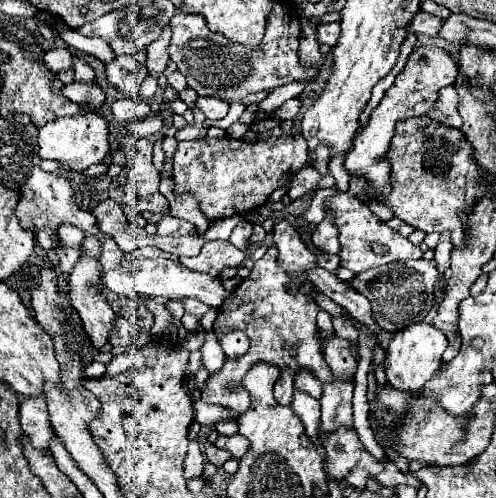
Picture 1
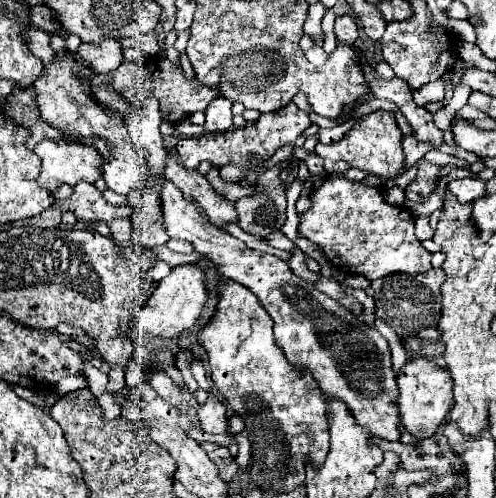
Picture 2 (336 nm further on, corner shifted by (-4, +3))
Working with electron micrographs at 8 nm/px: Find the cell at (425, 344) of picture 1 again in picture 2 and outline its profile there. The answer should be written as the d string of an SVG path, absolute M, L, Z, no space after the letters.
M412 358L400 370L400 376L396 380L398 380L398 392L400 392L398 410L400 410L400 420L404 428L414 438L420 438L420 440L434 436L438 426L446 422L446 416L454 406L450 372L438 368L430 358Z

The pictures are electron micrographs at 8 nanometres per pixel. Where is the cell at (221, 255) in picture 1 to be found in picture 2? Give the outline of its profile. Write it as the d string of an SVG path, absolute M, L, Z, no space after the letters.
M176 266L166 278L160 280L150 300L140 308L140 312L134 318L134 328L150 336L176 340L196 324L206 298L208 294L204 286L204 272L198 266Z

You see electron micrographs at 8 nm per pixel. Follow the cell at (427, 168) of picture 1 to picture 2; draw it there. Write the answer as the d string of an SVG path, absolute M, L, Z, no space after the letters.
M378 110L378 112L370 112L370 114L362 116L362 120L358 120L338 142L332 142L332 144L322 144L320 142L320 144L316 144L314 152L320 158L346 160L354 168L366 170L366 172L382 176L382 178L394 178L404 168L402 132L400 132L400 128L396 124L394 114L386 112L386 110Z

